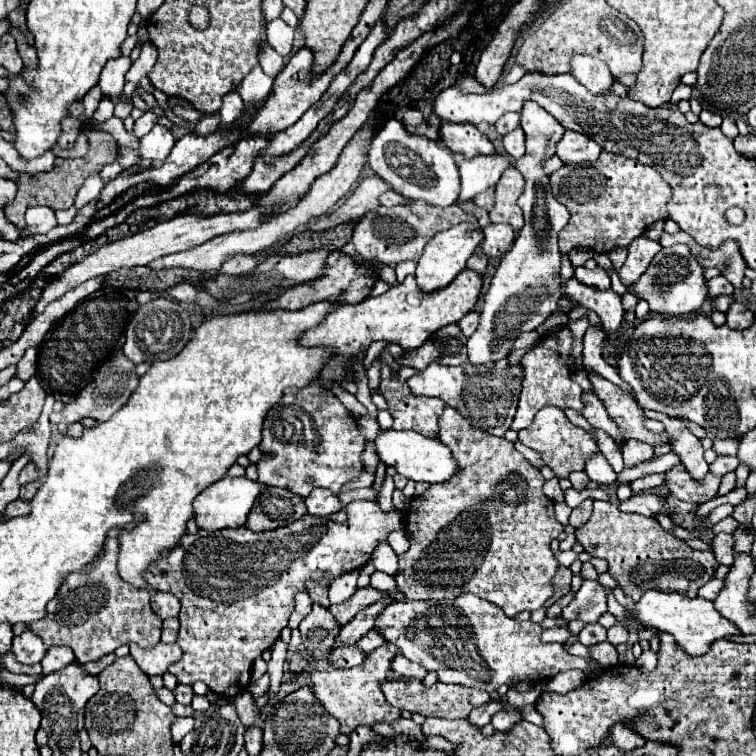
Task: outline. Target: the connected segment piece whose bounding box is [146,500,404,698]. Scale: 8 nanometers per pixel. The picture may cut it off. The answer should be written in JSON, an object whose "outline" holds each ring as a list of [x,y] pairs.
{"outline":[[[356,500],[348,504],[346,512],[348,520],[344,524],[304,514],[304,518],[270,532],[252,532],[246,526],[216,532],[198,530],[196,534],[186,534],[172,552],[162,554],[146,572],[146,580],[154,590],[170,590],[182,604],[178,616],[178,644],[184,654],[180,662],[168,668],[168,672],[174,674],[180,684],[194,684],[200,680],[224,698],[242,694],[250,684],[252,662],[280,638],[282,628],[288,624],[288,616],[292,614],[294,596],[298,592],[306,592],[306,582],[332,582],[344,572],[362,568],[380,540],[386,540],[392,530],[404,530],[402,512],[382,512],[380,506],[370,500]]]}

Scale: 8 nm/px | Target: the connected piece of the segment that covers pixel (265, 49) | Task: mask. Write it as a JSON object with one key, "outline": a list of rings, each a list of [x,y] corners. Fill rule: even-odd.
{"outline":[[[262,36],[262,44],[260,44],[260,66],[268,76],[278,76],[280,74],[280,70],[284,68],[284,64],[286,64],[286,58],[284,56],[280,56],[268,42],[266,42],[266,38]]]}

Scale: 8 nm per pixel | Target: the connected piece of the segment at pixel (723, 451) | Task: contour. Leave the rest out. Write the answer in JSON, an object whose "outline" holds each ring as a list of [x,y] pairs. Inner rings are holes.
{"outline":[[[726,438],[726,440],[714,440],[712,450],[718,456],[734,456],[738,450],[738,438]]]}

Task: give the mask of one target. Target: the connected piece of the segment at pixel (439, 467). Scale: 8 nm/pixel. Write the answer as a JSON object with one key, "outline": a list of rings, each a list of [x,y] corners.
{"outline":[[[392,428],[380,430],[374,440],[374,446],[376,446],[376,454],[380,462],[396,468],[398,474],[414,482],[428,482],[428,484],[446,482],[456,472],[456,460],[452,458],[452,452],[440,440],[426,438],[412,430],[392,430]]]}

